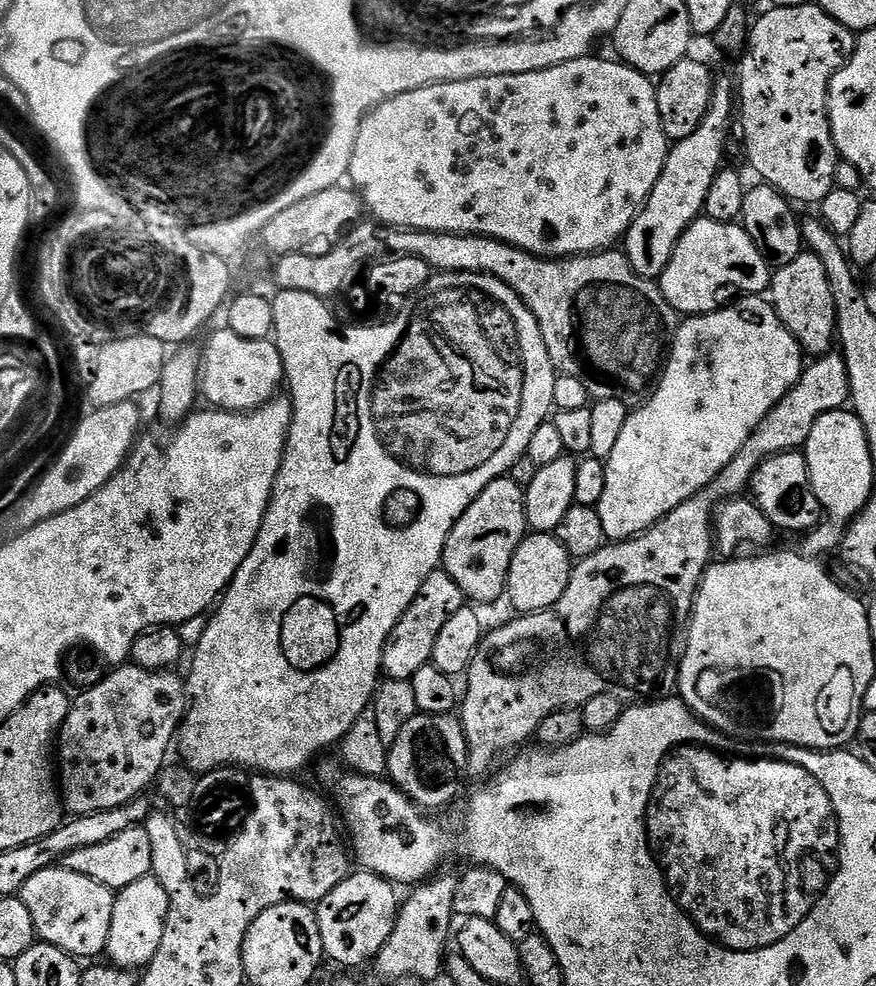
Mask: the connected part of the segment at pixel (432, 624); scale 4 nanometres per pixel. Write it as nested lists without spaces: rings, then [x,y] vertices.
[[[437,570],[422,582],[414,602],[402,614],[398,626],[390,634],[390,638],[384,644],[382,650],[382,662],[380,667],[383,675],[390,680],[409,680],[422,666],[431,664],[432,655],[434,654],[434,642],[438,642],[438,633],[442,626],[446,626],[446,618],[450,614],[458,614],[466,606],[466,597],[464,591],[450,578],[450,574],[443,570]]]

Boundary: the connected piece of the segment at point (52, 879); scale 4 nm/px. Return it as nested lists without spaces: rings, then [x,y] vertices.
[[[53,866],[26,878],[18,895],[26,902],[26,910],[30,910],[30,918],[34,918],[36,935],[43,943],[58,946],[77,958],[103,957],[107,953],[110,918],[114,918],[116,901],[113,889],[94,882],[94,878],[86,878],[86,874],[74,874],[69,868]]]

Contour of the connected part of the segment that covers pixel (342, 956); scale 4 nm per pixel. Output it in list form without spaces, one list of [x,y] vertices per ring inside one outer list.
[[[363,870],[353,871],[315,909],[316,921],[322,934],[324,955],[344,968],[375,961],[376,955],[386,946],[396,925],[398,911],[397,889],[382,876]]]

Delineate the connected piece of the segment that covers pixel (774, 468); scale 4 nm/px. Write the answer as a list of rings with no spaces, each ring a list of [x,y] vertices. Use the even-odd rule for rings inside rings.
[[[803,451],[783,452],[762,462],[752,476],[750,492],[773,529],[807,534],[822,523],[822,509],[812,489],[812,473]]]

